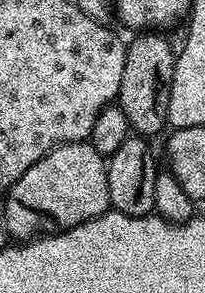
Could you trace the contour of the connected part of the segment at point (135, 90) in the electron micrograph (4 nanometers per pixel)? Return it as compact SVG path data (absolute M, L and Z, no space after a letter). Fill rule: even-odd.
M142 31L138 37L132 40L126 47L126 58L124 59L124 75L120 78L120 91L116 103L128 117L128 123L135 134L147 139L153 138L153 133L167 128L166 116L168 115L168 91L172 87L172 75L174 74L174 58L176 56L175 46L170 46L170 41L158 31Z

